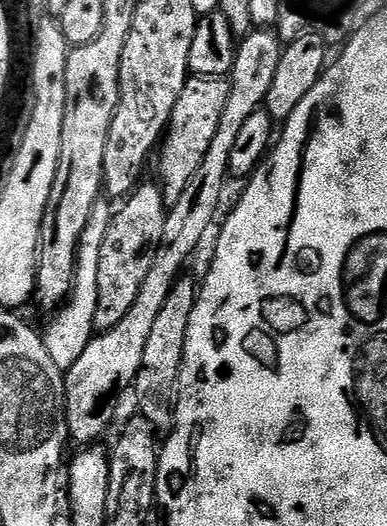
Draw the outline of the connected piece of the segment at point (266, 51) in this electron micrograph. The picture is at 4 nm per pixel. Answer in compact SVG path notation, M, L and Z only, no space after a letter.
M252 30L237 41L234 53L234 65L228 77L230 89L228 102L224 102L224 114L220 114L220 126L216 126L216 138L200 162L200 170L192 174L192 182L184 186L184 194L176 203L169 205L164 222L164 238L156 250L152 270L144 277L144 286L136 303L124 314L121 322L116 322L112 330L95 335L84 346L84 354L64 373L66 381L66 421L70 431L69 439L78 446L90 446L106 432L106 427L114 420L114 403L122 391L133 385L136 374L144 362L144 346L152 334L152 326L160 315L172 286L183 275L190 255L198 248L198 243L206 236L214 215L218 212L218 203L222 200L222 187L228 181L232 145L240 134L244 122L252 118L266 103L266 95L276 79L276 69L280 66L283 41L270 30Z

